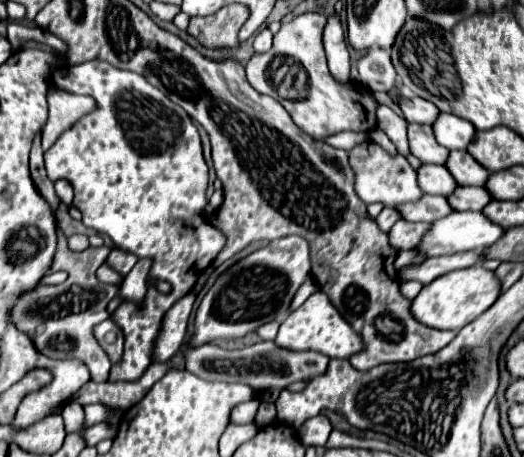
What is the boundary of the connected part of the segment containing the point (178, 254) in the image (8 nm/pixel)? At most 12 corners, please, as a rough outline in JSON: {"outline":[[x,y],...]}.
{"outline":[[91,60],[95,98],[45,152],[83,224],[151,258],[109,380],[139,378],[171,304],[225,246],[201,214],[195,124],[141,74]]}

